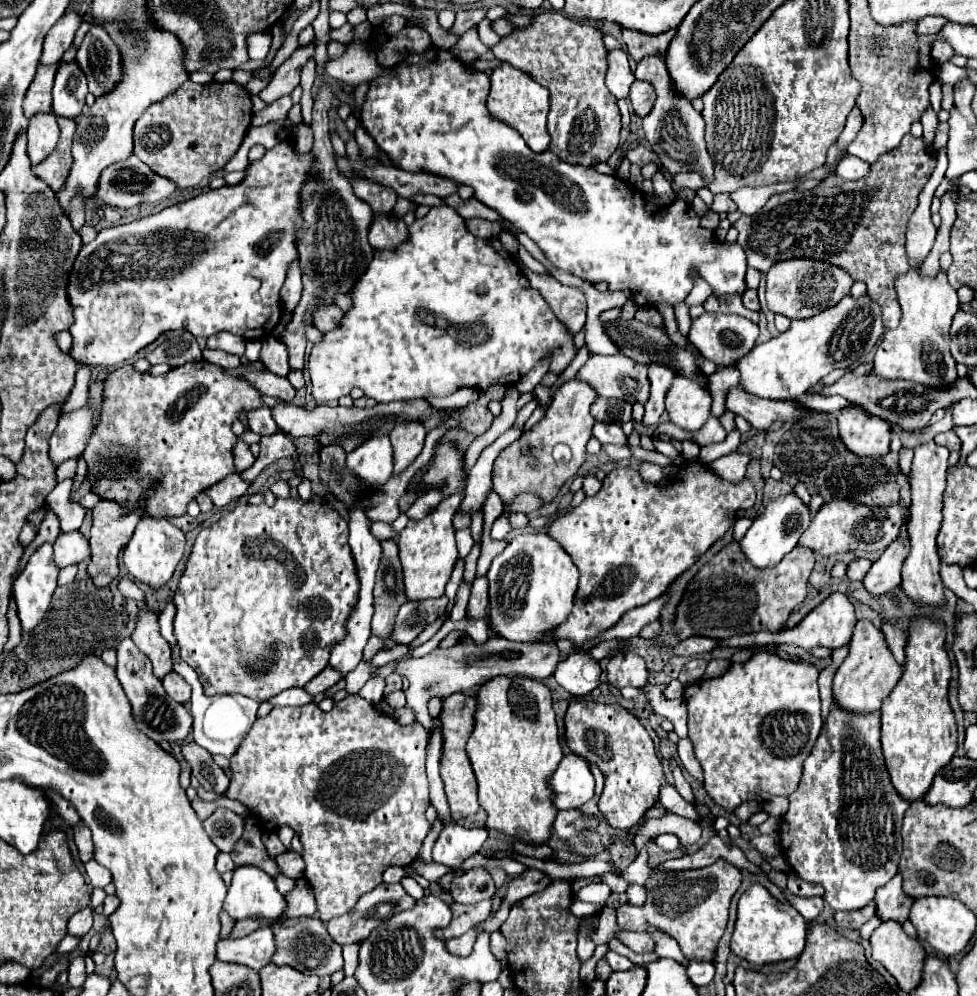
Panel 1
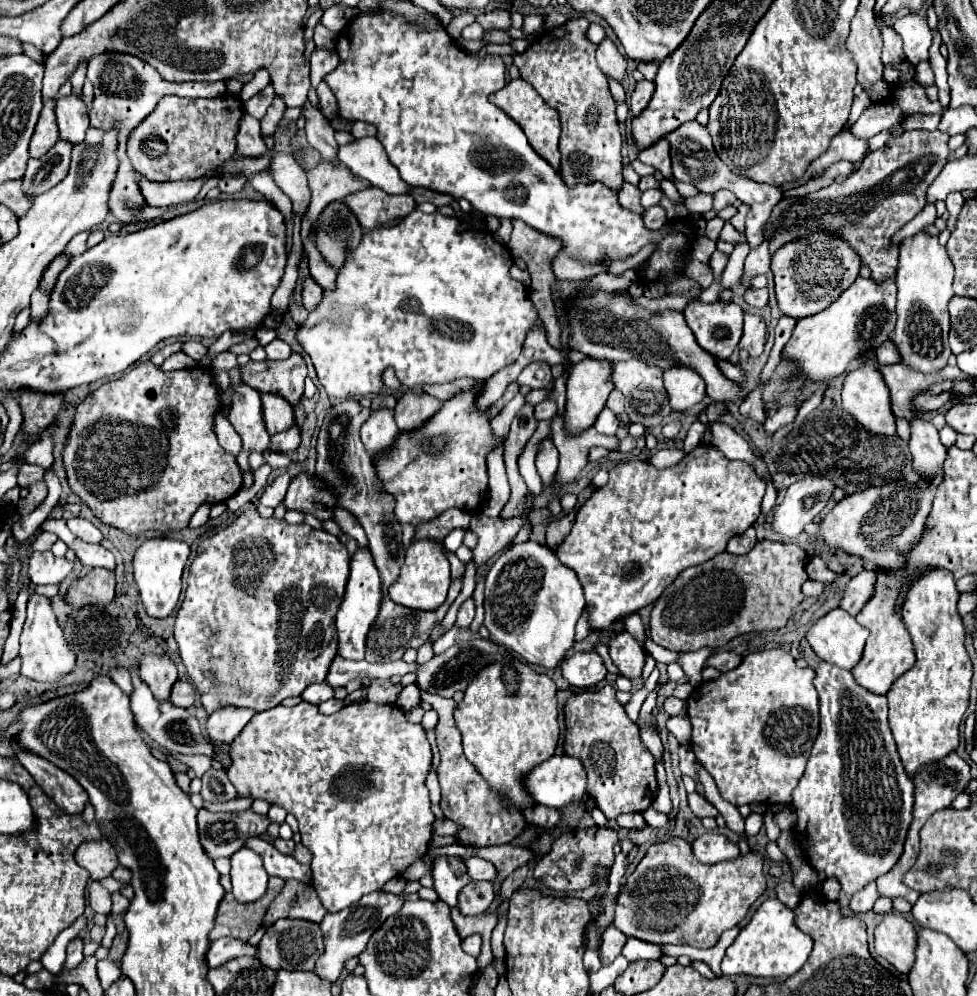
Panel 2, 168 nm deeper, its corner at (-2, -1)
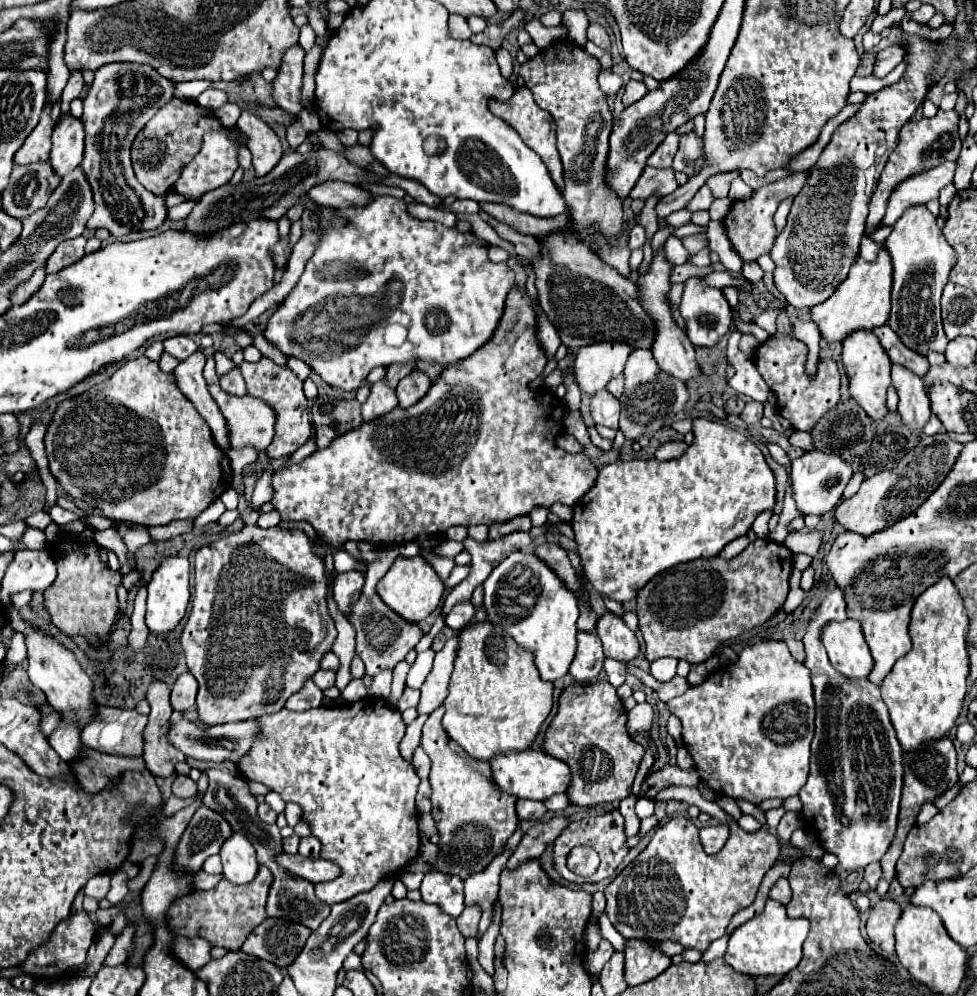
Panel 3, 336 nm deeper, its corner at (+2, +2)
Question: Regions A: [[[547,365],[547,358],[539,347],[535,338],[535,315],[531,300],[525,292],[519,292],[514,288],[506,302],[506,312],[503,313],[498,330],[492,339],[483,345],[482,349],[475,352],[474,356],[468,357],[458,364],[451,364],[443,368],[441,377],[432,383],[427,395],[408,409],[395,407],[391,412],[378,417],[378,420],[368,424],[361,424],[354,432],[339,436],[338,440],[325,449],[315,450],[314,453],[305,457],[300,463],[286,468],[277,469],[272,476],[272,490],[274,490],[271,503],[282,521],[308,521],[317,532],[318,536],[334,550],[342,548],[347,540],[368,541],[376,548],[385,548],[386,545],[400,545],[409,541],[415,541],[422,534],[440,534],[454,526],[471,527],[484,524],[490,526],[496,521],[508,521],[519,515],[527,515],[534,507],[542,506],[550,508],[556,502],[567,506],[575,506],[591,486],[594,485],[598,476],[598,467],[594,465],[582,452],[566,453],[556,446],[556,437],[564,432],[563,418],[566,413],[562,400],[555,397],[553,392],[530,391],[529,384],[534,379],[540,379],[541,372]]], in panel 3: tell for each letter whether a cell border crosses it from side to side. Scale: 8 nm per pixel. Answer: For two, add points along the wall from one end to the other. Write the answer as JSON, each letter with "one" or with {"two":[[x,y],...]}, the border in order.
{"A":"one"}

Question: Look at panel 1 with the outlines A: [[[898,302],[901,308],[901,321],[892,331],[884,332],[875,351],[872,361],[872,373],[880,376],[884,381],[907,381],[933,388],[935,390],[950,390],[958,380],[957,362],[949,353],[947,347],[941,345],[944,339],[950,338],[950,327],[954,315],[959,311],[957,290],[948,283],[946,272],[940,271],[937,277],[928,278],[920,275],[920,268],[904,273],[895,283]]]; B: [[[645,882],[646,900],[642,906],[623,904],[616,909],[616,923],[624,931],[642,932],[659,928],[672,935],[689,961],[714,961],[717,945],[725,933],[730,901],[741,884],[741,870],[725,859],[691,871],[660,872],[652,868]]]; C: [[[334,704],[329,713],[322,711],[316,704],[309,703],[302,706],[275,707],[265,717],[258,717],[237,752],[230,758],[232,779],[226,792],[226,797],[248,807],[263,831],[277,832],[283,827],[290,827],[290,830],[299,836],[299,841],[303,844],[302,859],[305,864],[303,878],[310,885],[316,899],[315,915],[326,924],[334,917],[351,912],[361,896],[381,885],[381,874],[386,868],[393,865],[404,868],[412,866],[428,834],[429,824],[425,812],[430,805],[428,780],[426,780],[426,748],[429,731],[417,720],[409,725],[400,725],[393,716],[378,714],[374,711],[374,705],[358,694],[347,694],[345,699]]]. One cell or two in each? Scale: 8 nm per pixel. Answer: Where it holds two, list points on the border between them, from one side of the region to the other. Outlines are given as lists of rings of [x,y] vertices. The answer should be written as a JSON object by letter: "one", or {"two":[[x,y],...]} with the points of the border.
{"A":"one","B":"one","C":"one"}

